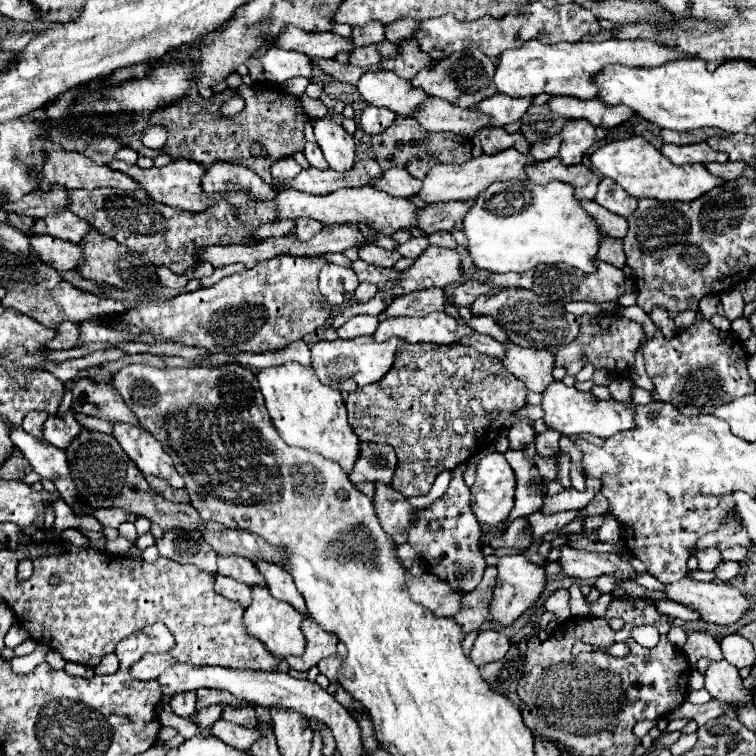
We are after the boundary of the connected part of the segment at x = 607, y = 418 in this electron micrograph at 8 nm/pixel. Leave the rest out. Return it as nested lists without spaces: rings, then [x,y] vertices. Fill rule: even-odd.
[[[553,382],[541,392],[541,408],[545,412],[543,420],[549,430],[561,432],[561,436],[577,436],[583,432],[595,434],[599,438],[613,436],[615,432],[633,428],[633,410],[625,404],[619,404],[615,400],[603,402],[597,400],[591,392],[579,392],[577,388],[569,388],[563,382]]]

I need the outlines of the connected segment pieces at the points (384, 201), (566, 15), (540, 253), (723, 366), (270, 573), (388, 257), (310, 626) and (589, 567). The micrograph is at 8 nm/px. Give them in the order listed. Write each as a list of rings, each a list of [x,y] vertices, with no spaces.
[[[357,186],[357,188],[339,188],[331,194],[307,194],[301,190],[279,190],[275,198],[271,200],[277,208],[279,220],[295,220],[295,218],[315,218],[323,222],[325,226],[333,224],[347,224],[347,222],[367,222],[381,234],[391,234],[401,228],[413,226],[413,212],[415,204],[405,198],[393,198],[381,190],[375,190],[373,186]]]
[[[531,2],[521,12],[511,12],[509,16],[503,18],[483,16],[473,22],[459,22],[453,14],[429,18],[419,22],[419,28],[413,32],[413,40],[433,60],[441,60],[451,52],[465,48],[481,48],[481,52],[485,52],[487,56],[497,58],[497,52],[505,48],[517,48],[527,40],[541,40],[545,44],[555,44],[561,40],[579,42],[583,34],[595,34],[597,30],[599,30],[597,18],[575,2],[557,4],[555,8],[545,8],[541,2]]]
[[[507,180],[495,182],[485,188],[473,202],[471,210],[463,218],[461,230],[467,236],[467,252],[473,264],[481,270],[505,274],[505,272],[525,272],[537,264],[565,262],[583,272],[593,272],[593,260],[599,246],[599,230],[589,218],[589,214],[579,206],[573,196],[573,186],[565,182],[549,182],[547,186],[533,184],[529,180]]]
[[[697,320],[673,338],[665,338],[661,330],[653,338],[641,342],[645,368],[655,384],[655,400],[669,402],[677,408],[703,408],[727,404],[739,396],[755,392],[755,382],[747,374],[747,354],[739,338],[731,332],[717,330],[709,320]]]
[[[255,560],[255,566],[263,574],[269,592],[277,600],[289,602],[295,610],[299,610],[301,614],[307,616],[307,612],[305,612],[305,600],[301,600],[301,594],[297,592],[297,588],[293,588],[293,578],[289,576],[289,572],[285,572],[283,566],[267,562],[267,560]]]
[[[365,244],[359,248],[359,258],[369,264],[375,264],[379,268],[391,268],[401,256],[397,250],[385,250],[385,248],[379,248],[373,244]]]
[[[307,616],[301,624],[305,638],[307,638],[307,648],[301,656],[289,656],[287,664],[295,670],[309,670],[319,664],[319,660],[331,656],[337,648],[337,636],[331,632],[325,632],[311,616]]]
[[[569,544],[559,546],[557,564],[561,566],[565,576],[573,576],[581,580],[591,580],[601,574],[615,574],[619,578],[637,574],[629,562],[623,562],[619,556],[611,552],[599,554],[599,552],[589,552],[589,550],[577,550]]]

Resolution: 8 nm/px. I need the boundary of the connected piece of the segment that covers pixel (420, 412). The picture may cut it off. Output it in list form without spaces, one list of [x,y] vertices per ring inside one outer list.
[[[403,344],[399,346],[399,350],[395,352],[395,362],[391,366],[391,370],[377,382],[377,384],[369,384],[365,388],[359,388],[357,392],[351,392],[347,398],[347,412],[349,412],[349,426],[353,428],[353,432],[365,440],[365,442],[383,442],[383,444],[391,444],[397,452],[397,470],[393,476],[393,488],[401,490],[403,496],[423,496],[431,490],[435,478],[445,472],[445,470],[453,470],[457,464],[461,464],[461,460],[469,460],[473,454],[477,454],[481,448],[491,446],[497,438],[499,432],[503,428],[503,422],[525,404],[525,394],[527,388],[525,384],[521,384],[521,380],[517,380],[513,374],[505,372],[505,368],[501,368],[501,360],[499,358],[491,358],[485,356],[481,352],[477,352],[471,346],[463,346],[463,344]]]

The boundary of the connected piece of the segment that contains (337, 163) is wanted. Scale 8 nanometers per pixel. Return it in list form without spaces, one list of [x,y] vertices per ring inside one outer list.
[[[329,116],[317,118],[313,122],[313,130],[315,130],[319,148],[323,150],[325,160],[329,162],[329,168],[333,168],[337,172],[349,170],[355,162],[353,136],[349,132],[345,132],[345,128]]]

